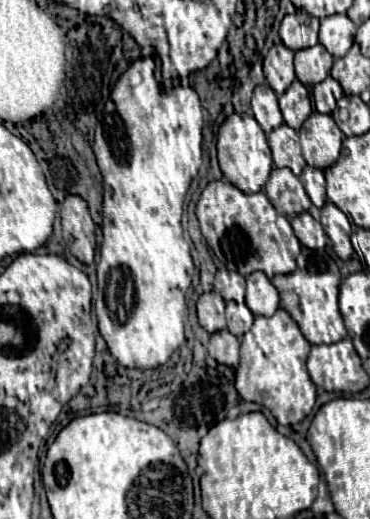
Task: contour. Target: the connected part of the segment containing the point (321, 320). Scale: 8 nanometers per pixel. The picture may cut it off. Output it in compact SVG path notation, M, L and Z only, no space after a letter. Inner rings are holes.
M301 248L301 254L297 256L297 270L293 274L271 278L271 282L281 296L281 308L287 310L289 316L299 324L299 330L309 344L335 344L347 338L347 330L337 304L341 272L327 252Z

